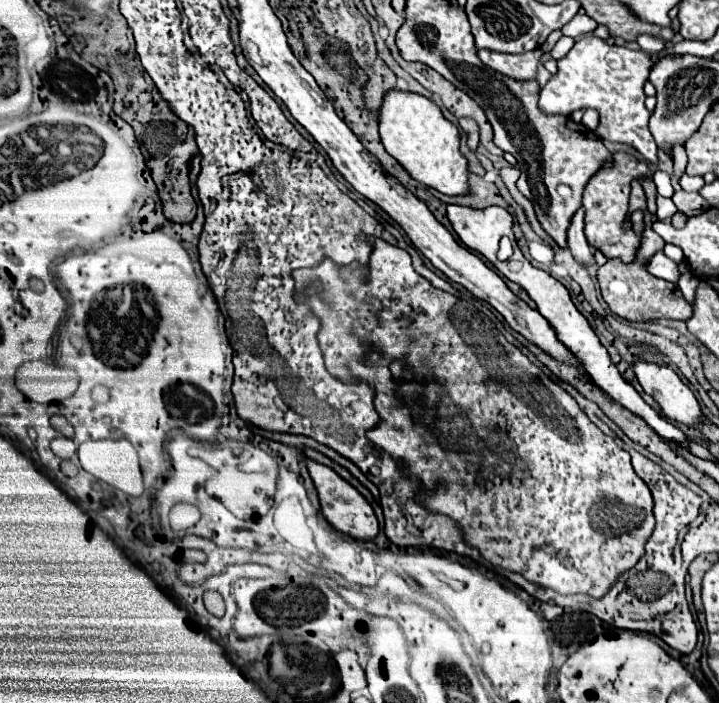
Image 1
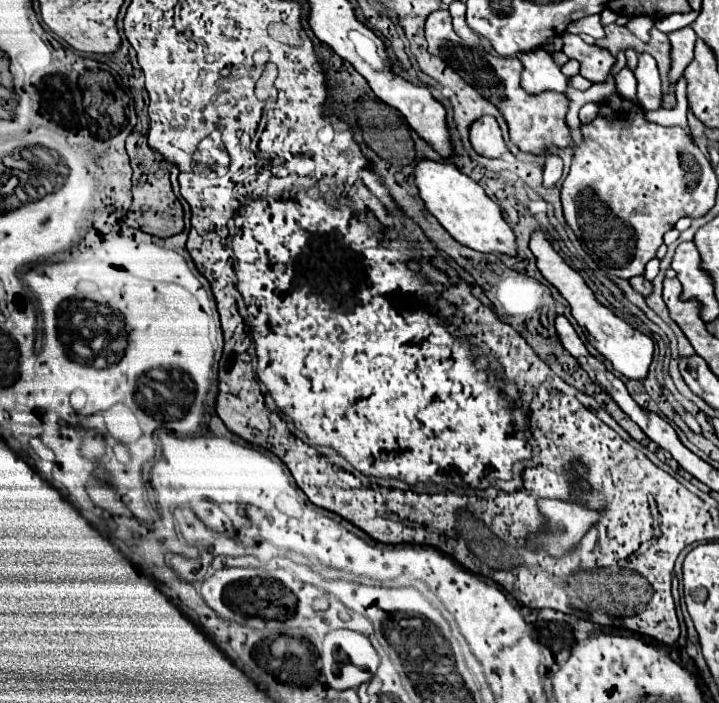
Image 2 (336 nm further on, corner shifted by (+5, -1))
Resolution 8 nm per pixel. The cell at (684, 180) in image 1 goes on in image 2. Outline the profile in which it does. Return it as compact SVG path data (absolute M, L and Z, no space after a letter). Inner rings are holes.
M624 67L616 76L616 87L621 95L627 99L633 101L635 104L637 101L637 80L633 72Z

